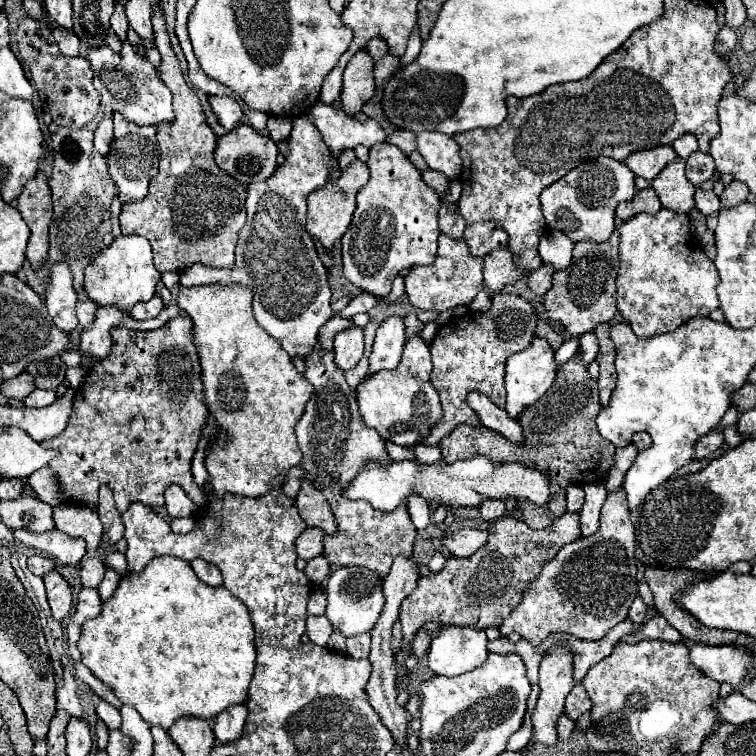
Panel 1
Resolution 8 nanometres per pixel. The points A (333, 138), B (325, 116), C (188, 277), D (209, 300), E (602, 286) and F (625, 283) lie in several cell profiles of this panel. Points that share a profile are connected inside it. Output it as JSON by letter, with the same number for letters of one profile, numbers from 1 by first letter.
{"A":1,"B":1,"C":2,"D":3,"E":4,"F":5}

